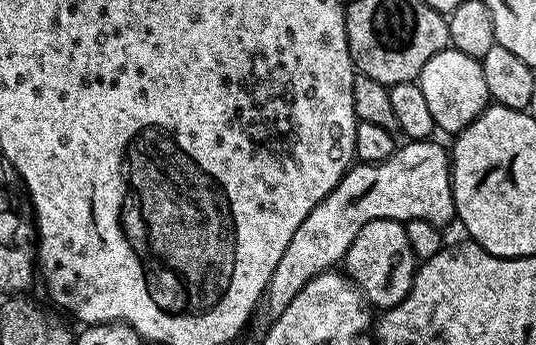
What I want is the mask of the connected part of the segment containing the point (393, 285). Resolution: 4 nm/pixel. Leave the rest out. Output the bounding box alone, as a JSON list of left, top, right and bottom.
[341,220,417,310]

